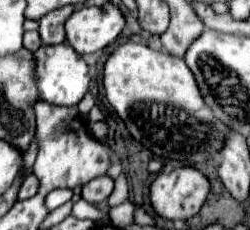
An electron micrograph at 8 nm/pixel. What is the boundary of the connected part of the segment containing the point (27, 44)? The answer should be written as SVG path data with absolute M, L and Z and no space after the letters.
M27 31L23 35L23 47L29 49L29 51L37 51L41 47L41 37L39 37L39 31Z

